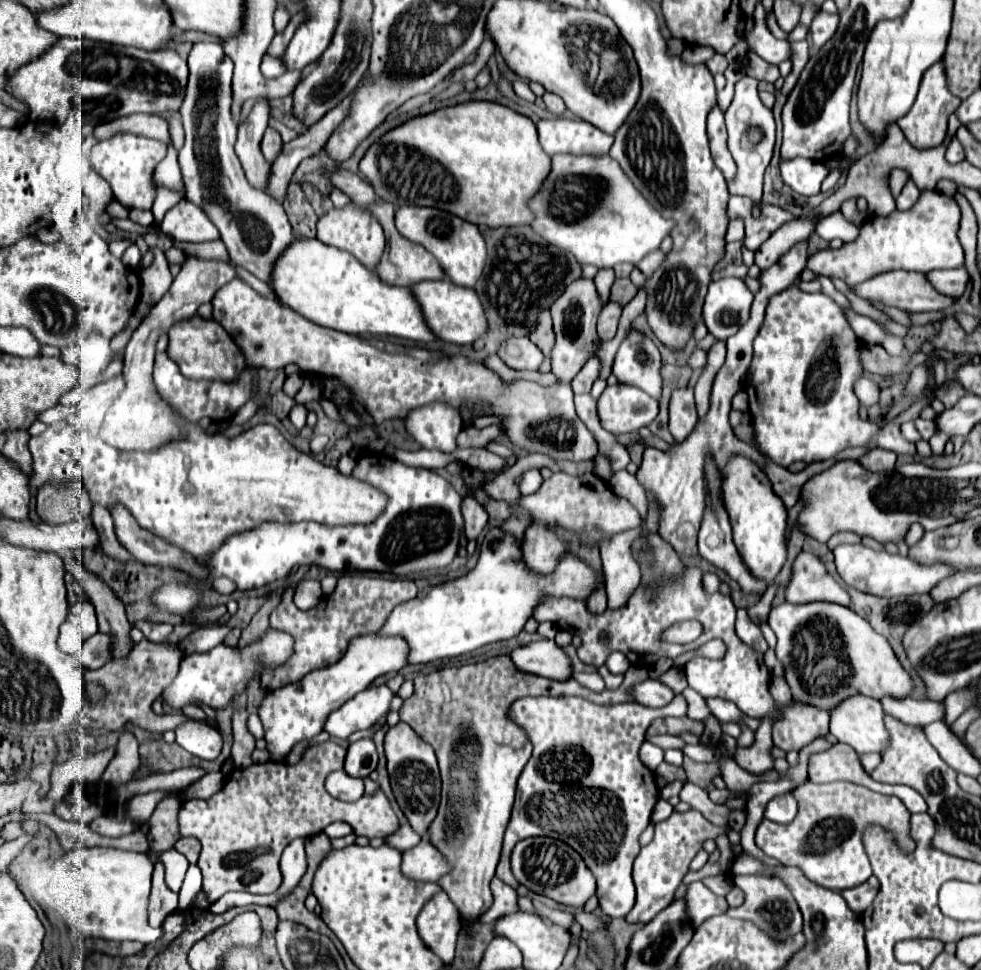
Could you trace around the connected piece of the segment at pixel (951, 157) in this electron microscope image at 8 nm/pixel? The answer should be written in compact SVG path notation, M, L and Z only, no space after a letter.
M954 138L946 150L946 160L950 164L956 164L956 162L962 162L964 160L964 150L960 148L960 142Z

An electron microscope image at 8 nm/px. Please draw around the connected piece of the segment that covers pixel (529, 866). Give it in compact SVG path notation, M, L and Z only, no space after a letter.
M526 838L518 842L512 850L512 874L528 890L570 908L582 908L596 892L596 880L580 854L562 840L554 838Z

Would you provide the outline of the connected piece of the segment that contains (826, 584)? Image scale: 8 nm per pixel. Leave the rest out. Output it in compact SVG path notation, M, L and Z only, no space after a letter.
M800 552L792 564L792 576L786 586L790 604L808 604L816 600L850 606L848 592L826 572L826 566L810 552Z

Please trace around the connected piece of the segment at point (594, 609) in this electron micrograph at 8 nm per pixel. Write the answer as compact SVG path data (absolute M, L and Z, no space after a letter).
M600 588L598 592L592 592L586 606L592 614L602 614L606 610L606 592L604 592L604 588Z

